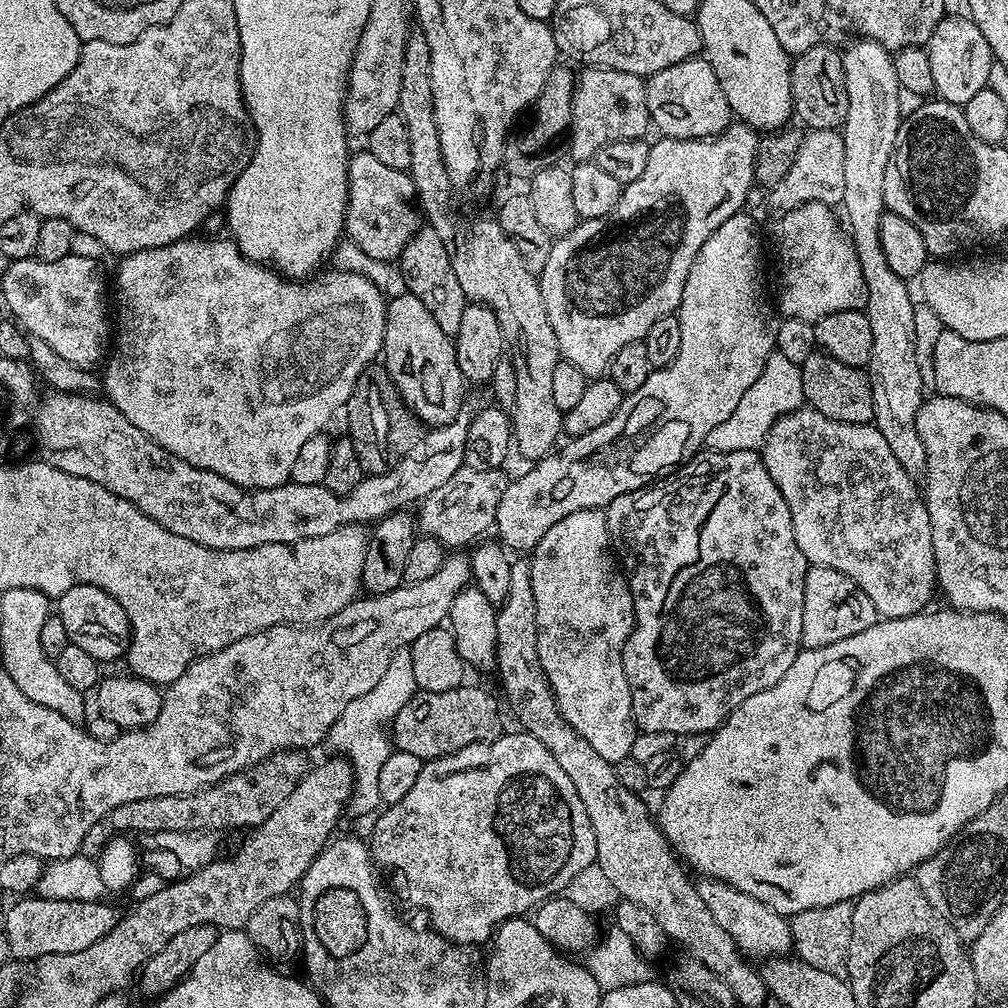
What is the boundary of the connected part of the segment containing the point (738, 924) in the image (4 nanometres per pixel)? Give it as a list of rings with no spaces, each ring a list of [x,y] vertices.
[[[700,878],[695,881],[698,890],[698,898],[706,902],[706,910],[714,914],[714,922],[734,938],[736,947],[745,957],[757,956],[757,961],[767,962],[778,956],[789,955],[792,947],[792,925],[789,917],[780,912],[775,912],[770,906],[750,898],[750,894],[742,894],[734,886],[730,886],[721,880]]]

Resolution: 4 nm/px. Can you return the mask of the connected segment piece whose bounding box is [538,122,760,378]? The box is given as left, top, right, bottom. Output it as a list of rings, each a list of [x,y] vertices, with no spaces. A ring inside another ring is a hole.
[[[733,122],[722,134],[709,140],[660,138],[657,141],[652,144],[650,162],[646,162],[643,174],[623,185],[618,206],[602,218],[580,220],[565,236],[559,237],[550,250],[550,262],[538,273],[560,355],[574,362],[589,378],[603,377],[622,346],[643,340],[658,318],[666,318],[679,309],[690,266],[694,266],[702,242],[726,218],[745,207],[746,194],[754,187],[754,158],[760,136],[747,124]]]

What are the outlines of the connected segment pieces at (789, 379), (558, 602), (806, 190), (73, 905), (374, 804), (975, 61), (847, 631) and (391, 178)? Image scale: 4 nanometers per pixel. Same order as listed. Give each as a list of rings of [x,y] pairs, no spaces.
[[[773,351],[771,358],[766,362],[762,374],[758,374],[758,382],[742,394],[734,414],[722,422],[722,426],[714,426],[710,434],[706,434],[704,448],[709,452],[733,452],[734,450],[756,450],[763,445],[770,434],[774,422],[786,414],[796,412],[805,407],[806,401],[802,394],[802,374],[800,366],[782,358],[782,354]]]
[[[580,506],[574,514],[552,520],[536,543],[530,560],[536,566],[544,564],[544,569],[533,575],[532,585],[540,619],[540,661],[546,670],[546,678],[566,722],[570,722],[570,726],[574,726],[574,730],[578,730],[578,734],[582,734],[582,738],[586,738],[586,742],[590,742],[590,746],[594,746],[594,750],[598,750],[598,754],[614,766],[632,755],[632,699],[630,686],[626,682],[626,670],[622,666],[622,654],[624,644],[636,625],[636,615],[632,592],[618,567],[610,543],[607,515],[599,508]]]
[[[814,128],[804,132],[802,146],[790,171],[776,188],[767,193],[766,200],[770,205],[780,208],[781,213],[788,212],[803,204],[826,204],[836,206],[844,199],[846,190],[846,170],[844,169],[844,137],[835,128]]]
[[[20,898],[16,905],[4,916],[2,930],[8,939],[8,951],[15,959],[33,960],[42,954],[74,954],[94,946],[121,920],[121,913],[110,905],[98,900],[42,900]]]
[[[408,648],[398,650],[394,658],[390,658],[390,666],[386,666],[386,674],[382,674],[382,682],[370,690],[370,694],[362,694],[362,698],[354,698],[342,714],[338,714],[338,720],[334,726],[330,726],[327,747],[332,747],[337,757],[343,758],[352,765],[354,787],[346,808],[353,817],[367,814],[381,807],[378,794],[378,770],[386,763],[386,758],[394,750],[390,739],[391,720],[410,702],[410,698],[416,695],[416,679],[414,678],[414,662],[412,653]]]
[[[945,15],[928,40],[926,51],[939,99],[962,106],[970,102],[970,98],[974,98],[978,90],[988,86],[990,66],[994,57],[986,38],[982,38],[982,30],[978,30],[972,19],[961,16]]]
[[[826,566],[809,567],[806,574],[806,590],[802,598],[802,636],[804,648],[821,648],[830,646],[830,642],[838,642],[842,638],[850,638],[850,634],[862,634],[878,617],[874,610],[874,602],[866,598],[866,594],[846,574]]]
[[[366,150],[353,151],[348,158],[348,208],[344,212],[344,232],[352,239],[353,246],[372,260],[396,262],[421,227],[422,216],[418,211],[418,197],[411,175],[402,170],[393,170]]]

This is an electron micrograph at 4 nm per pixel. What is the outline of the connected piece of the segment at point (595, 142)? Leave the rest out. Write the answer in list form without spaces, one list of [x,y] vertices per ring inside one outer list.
[[[584,68],[576,76],[576,89],[572,95],[572,156],[573,161],[588,162],[606,146],[615,140],[643,140],[650,132],[648,119],[648,103],[646,102],[646,80],[643,76],[626,74],[622,70],[609,68]]]

